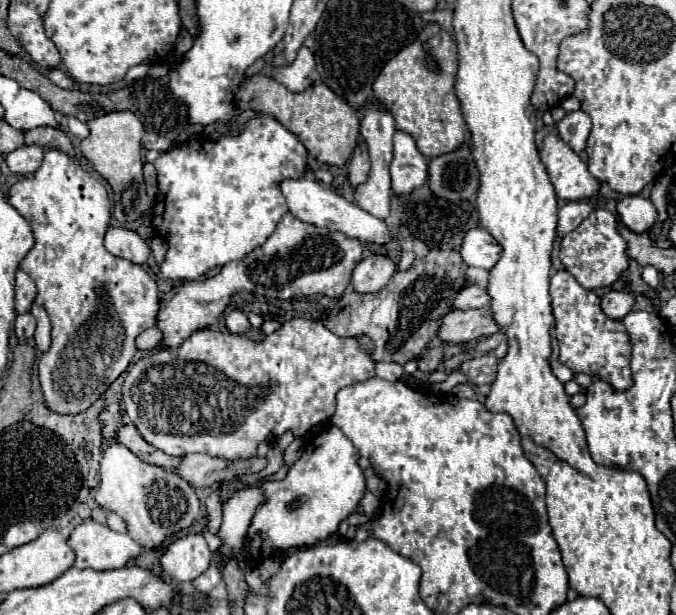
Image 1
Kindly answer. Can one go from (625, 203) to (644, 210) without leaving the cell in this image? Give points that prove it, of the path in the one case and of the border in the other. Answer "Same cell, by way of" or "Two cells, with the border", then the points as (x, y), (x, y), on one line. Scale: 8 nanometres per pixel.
Same cell, by way of (622, 208), (632, 212)

